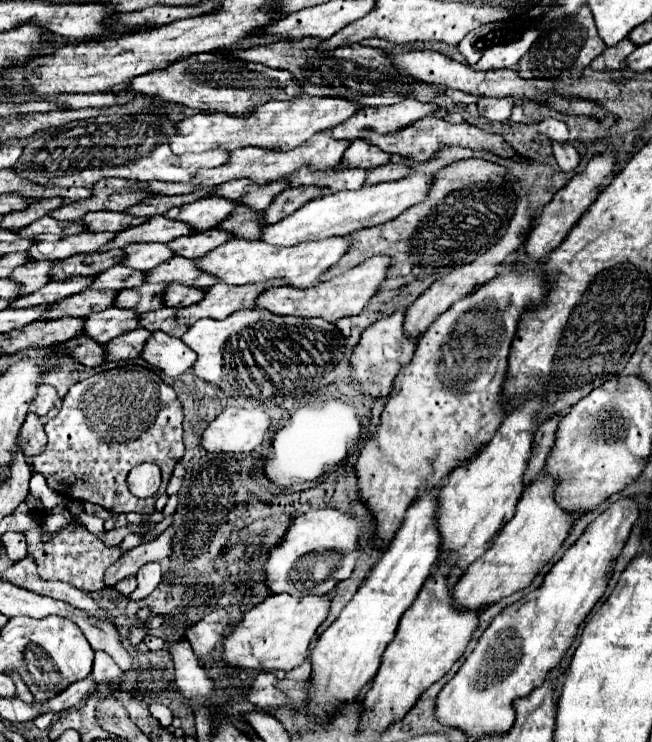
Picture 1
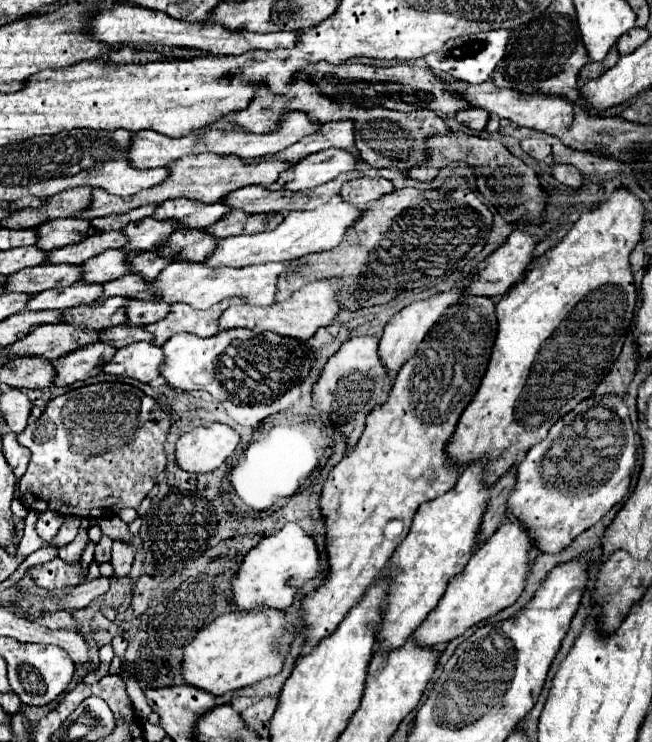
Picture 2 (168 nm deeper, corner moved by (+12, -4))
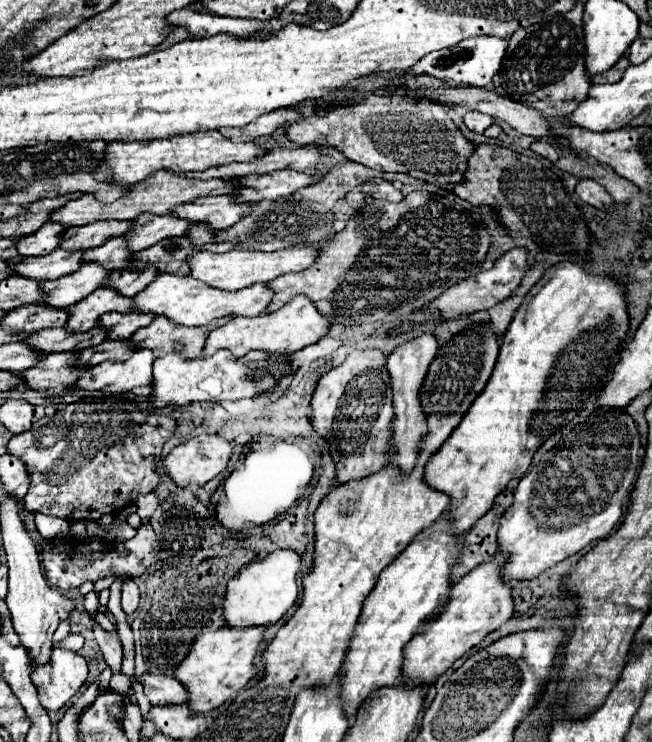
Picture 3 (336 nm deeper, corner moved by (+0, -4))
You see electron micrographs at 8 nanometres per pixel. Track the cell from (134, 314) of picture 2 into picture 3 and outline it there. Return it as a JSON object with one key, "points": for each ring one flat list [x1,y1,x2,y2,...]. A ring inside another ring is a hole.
{"points":[[110,312,110,314,100,316,98,324,104,324,108,328,108,338,126,340,138,328,148,326,154,318,156,318,156,314,150,314,150,312,130,312,128,316,124,316,120,312]]}

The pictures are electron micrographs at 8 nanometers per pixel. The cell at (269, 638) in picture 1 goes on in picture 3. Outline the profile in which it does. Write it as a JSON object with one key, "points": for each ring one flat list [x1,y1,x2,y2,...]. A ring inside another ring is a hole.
{"points":[[224,626,218,630,210,630,202,634,186,660,174,670,174,676,188,688,190,700,188,706,192,712,208,714,222,706,222,702,234,698,240,690,248,686,252,678,256,678,258,670,254,658,258,654,258,646,264,640,264,632,268,626,248,626,248,628,234,628]]}

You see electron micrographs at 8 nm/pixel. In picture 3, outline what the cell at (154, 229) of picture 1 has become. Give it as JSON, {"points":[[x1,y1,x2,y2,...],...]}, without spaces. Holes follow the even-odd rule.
{"points":[[56,248,46,256,28,256,24,260,12,260,12,264,20,264,20,268,16,268,16,274,20,276,34,276,34,280,56,280,68,272,76,272,76,268,84,264,82,254,82,250,68,252,64,248]]}

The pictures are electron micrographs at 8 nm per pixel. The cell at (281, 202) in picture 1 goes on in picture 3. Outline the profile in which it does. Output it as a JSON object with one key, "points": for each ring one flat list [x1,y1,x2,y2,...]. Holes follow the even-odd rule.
{"points":[[194,224,190,230,188,230,188,236,192,242,196,242,196,248,200,246,206,246,206,244,212,244,216,240,216,230,212,230,208,224]]}

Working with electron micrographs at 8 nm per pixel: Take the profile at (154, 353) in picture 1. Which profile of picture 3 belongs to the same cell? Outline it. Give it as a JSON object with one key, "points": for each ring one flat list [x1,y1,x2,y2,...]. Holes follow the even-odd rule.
{"points":[[140,348,130,360,104,362,92,366,78,382,78,390,106,390,112,394,128,392,136,386,152,384,152,364,156,356,150,348]]}

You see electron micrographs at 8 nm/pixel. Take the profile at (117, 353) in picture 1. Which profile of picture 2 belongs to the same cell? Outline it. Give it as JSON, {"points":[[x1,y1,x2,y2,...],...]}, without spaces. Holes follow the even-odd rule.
{"points":[[96,342,88,348,76,348,72,356,62,356,60,360,52,360,56,364,56,380,54,386,68,386,76,380,88,380,90,376,96,376,102,366,114,356,116,348]]}

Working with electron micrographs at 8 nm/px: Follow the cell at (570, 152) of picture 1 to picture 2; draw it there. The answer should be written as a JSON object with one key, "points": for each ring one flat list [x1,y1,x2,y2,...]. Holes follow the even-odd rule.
{"points":[[558,164,558,166,554,166,552,174,554,174,554,178,556,178,558,182,562,182,562,184,568,186,568,188,580,188,580,186,584,184,580,170,574,168,574,166,568,166,568,164]]}

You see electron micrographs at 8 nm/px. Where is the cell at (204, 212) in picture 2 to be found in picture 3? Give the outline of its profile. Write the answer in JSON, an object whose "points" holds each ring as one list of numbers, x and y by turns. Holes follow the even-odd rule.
{"points":[[140,214,134,220,134,228,130,232,126,232,128,246,134,252,138,252,138,250,150,248,152,244,160,242,162,238,184,236,190,226,192,226,190,220,182,220,182,218,172,216,172,214,162,214,162,216]]}

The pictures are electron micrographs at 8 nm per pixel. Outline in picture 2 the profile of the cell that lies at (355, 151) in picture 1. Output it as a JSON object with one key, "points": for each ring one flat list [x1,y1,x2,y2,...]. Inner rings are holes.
{"points":[[330,148,298,160,288,172,284,172,284,176,280,176,280,180,276,180,276,184,270,184,270,188,288,188,292,192,310,190,348,172,354,172,354,156]]}

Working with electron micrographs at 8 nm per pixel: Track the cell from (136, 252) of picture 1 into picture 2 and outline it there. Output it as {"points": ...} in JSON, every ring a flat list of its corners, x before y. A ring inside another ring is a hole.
{"points":[[108,250,92,260,86,260,80,268,84,268,84,280,92,280,92,284,104,284,108,280,116,280,130,272,130,264,126,262,126,252]]}

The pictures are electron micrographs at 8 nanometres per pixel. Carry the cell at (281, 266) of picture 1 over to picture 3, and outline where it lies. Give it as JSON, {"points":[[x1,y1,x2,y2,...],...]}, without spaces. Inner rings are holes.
{"points":[[160,274,156,280,144,288,140,294,134,296,134,306,140,312,156,312,158,316,166,316,174,320,176,324,184,326,204,326,212,322,214,318,222,318,226,314,232,316,260,316,264,308,270,304,274,298,274,290,262,282,262,284,252,284,236,292,228,290,218,290,202,280,196,280,194,276,176,276,176,274]]}

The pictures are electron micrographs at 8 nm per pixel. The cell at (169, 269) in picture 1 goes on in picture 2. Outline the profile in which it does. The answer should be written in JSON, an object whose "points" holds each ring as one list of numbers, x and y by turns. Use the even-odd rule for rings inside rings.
{"points":[[126,274,122,278,104,284,104,296,100,296,100,300,106,300,108,296,128,296,132,300,142,300,142,298,148,300,152,296,152,290,150,282,142,280,136,274]]}

